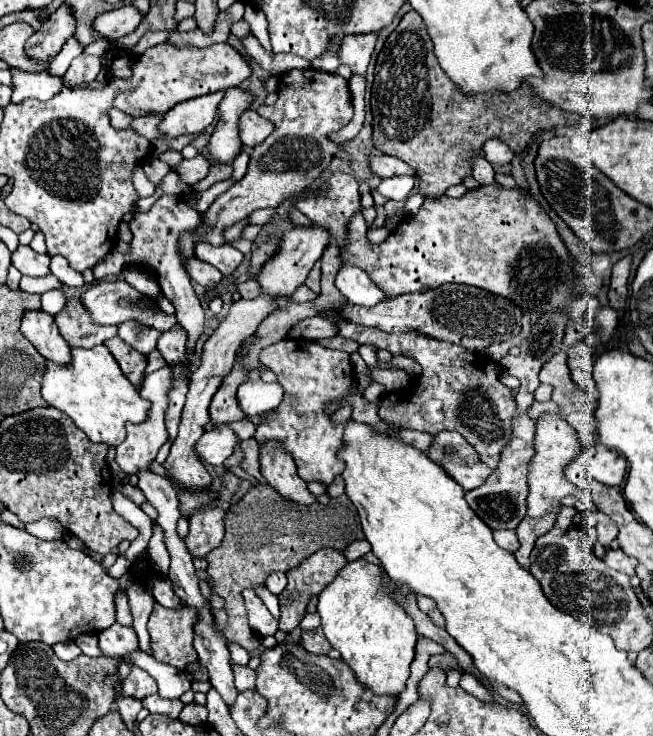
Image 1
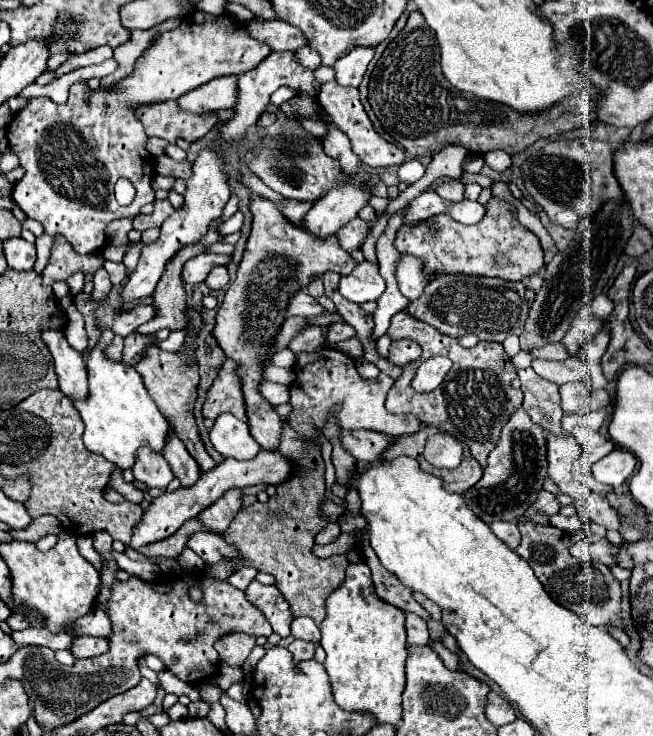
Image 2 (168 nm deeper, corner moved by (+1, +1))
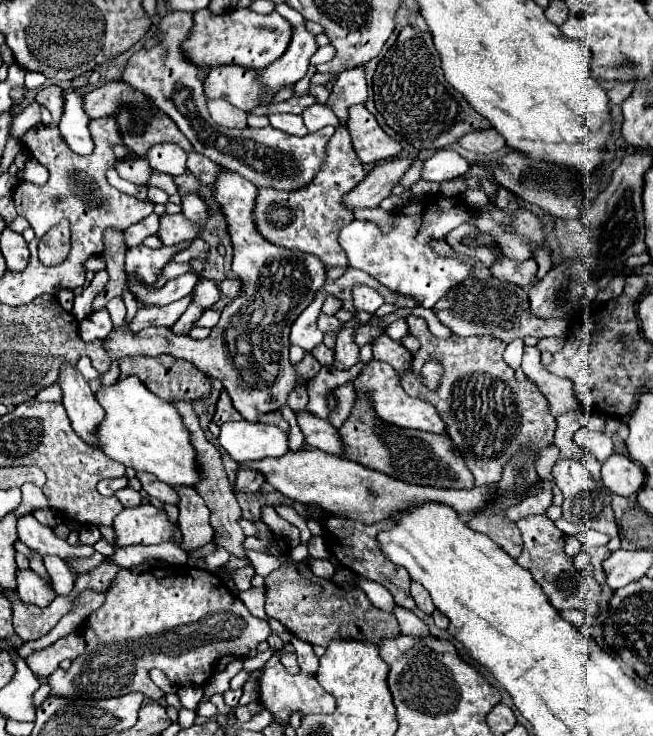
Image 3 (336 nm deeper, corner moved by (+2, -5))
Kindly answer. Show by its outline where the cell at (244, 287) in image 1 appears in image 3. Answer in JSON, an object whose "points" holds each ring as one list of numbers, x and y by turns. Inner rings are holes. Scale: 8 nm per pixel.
{"points":[[320,314,318,316,318,328,322,332,328,332,328,330,340,330,340,322,334,318,334,316,328,316,328,314]]}

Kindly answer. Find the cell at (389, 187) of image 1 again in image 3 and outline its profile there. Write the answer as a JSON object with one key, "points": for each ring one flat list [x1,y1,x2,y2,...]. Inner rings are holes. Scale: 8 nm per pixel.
{"points":[[452,148,438,150,422,166,420,178,428,182,446,182,464,176,470,170,470,164]]}

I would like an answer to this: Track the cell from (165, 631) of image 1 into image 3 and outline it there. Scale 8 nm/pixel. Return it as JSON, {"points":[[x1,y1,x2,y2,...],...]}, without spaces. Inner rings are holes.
{"points":[[186,564,142,574,120,570,104,604,88,616,82,636,86,638,84,654,68,670,58,668,44,678,50,684,50,696,102,700,142,692,146,698,160,700,162,690,148,676,152,668,162,670,174,686,204,686,222,656,248,654,270,636,270,626,252,616,216,574]]}

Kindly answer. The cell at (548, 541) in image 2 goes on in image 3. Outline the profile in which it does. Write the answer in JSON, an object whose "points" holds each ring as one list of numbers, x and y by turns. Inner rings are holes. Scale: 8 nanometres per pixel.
{"points":[[526,516,522,520,516,522,520,532,522,532,522,540,524,540,524,550,522,554,516,558,516,562,530,570,534,580,542,586,544,594,548,596,550,604,556,610,582,610,588,612,592,616,598,616,598,600,602,594,602,586,598,582,584,578,582,574,578,574,578,570,572,564,572,558,564,552,564,534,554,526,554,522,546,516],[580,592,582,592,582,600,580,600]]}

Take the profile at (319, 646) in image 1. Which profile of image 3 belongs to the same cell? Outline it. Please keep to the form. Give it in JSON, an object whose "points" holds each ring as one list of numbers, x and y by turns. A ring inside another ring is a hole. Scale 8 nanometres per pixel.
{"points":[[284,652,284,654,280,654,280,662,282,662,282,666,284,666,290,674,298,674,298,672,300,672,298,656,296,656,294,652]]}

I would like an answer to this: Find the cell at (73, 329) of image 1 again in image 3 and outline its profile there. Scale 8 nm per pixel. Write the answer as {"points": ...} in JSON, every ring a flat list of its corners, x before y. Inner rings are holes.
{"points":[[186,296,178,302,166,304,162,308,152,308,152,306,140,308,138,314,134,316,134,320,130,322,130,330,140,332,148,326,174,326,176,320,186,312,188,304,190,304,190,296]]}

